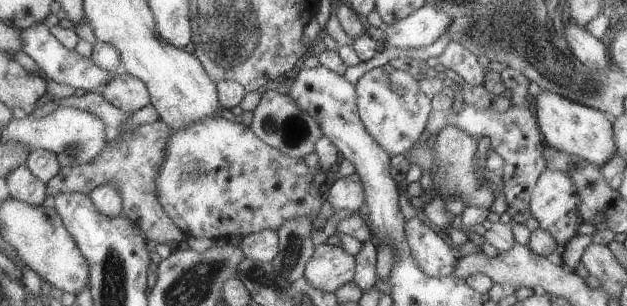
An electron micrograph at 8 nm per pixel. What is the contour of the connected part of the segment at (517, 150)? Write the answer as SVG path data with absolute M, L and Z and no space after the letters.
M505 67L499 74L502 85L505 87L506 98L510 102L506 111L498 112L489 107L476 109L469 105L464 105L464 108L458 113L454 113L451 108L448 111L431 110L425 128L429 135L437 135L438 131L444 129L446 125L456 125L458 129L466 131L473 138L488 137L492 150L503 159L500 174L503 179L501 190L506 200L505 211L510 215L512 223L523 224L531 216L530 193L534 189L538 176L545 168L544 159L542 159L542 145L545 143L533 114L532 100L526 93L530 81L517 69L511 67Z

